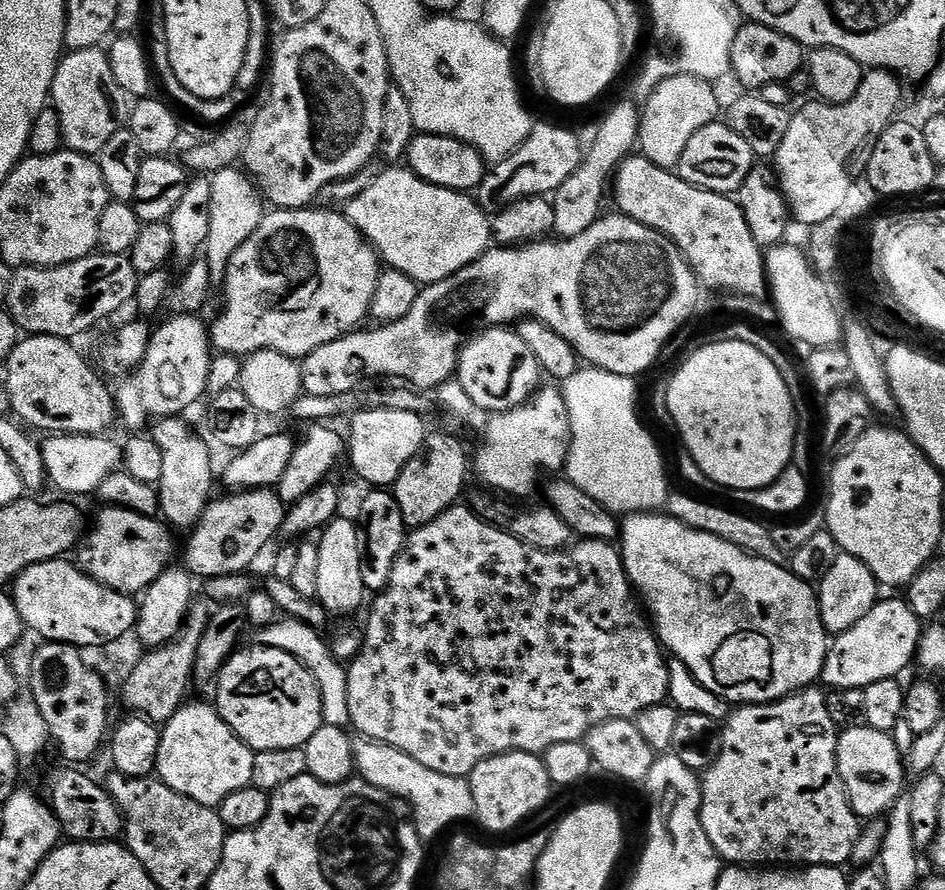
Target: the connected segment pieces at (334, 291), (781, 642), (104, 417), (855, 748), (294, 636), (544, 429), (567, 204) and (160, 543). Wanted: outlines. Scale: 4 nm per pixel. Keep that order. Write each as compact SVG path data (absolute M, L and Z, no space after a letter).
M309 206L306 208L286 208L269 211L258 228L254 230L246 242L242 243L237 253L230 258L228 273L225 274L225 284L222 289L224 309L221 310L220 317L213 324L210 324L212 347L217 353L247 358L256 352L266 351L277 352L283 356L293 358L303 358L309 356L314 350L318 350L318 346L326 346L326 342L334 342L339 336L345 336L347 332L359 329L365 323L365 321L363 322L364 316L366 320L372 306L374 290L378 286L378 278L382 271L382 261L377 256L375 248L368 243L368 239L348 221L347 215L340 213L339 216L336 213L339 211L336 210L323 212L322 209L316 207Z
M659 511L638 512L629 515L621 523L618 537L620 557L624 560L624 569L628 575L628 581L632 583L633 589L642 597L643 603L654 621L654 631L661 645L675 659L681 660L690 670L690 674L694 674L694 678L698 678L698 682L702 682L702 686L706 686L706 690L718 694L732 706L771 704L772 701L780 700L783 696L790 696L794 692L801 692L804 688L813 687L823 677L824 663L828 657L830 643L830 633L824 628L824 623L820 617L820 602L813 585L798 579L787 567L774 562L766 562L762 557L751 555L745 552L743 548L734 546L714 534L706 534L702 530L686 526L681 520L676 519L675 515L662 515L664 514Z
M29 335L21 339L16 349L8 356L6 371L8 371L8 400L15 415L29 429L41 428L44 434L86 434L87 436L99 436L109 431L108 427L118 417L118 400L104 383L105 377L95 367L88 365L88 360L75 347L73 341L63 340L57 336Z
M867 726L848 728L836 741L836 765L850 806L861 818L880 818L901 799L906 781L906 760L893 737Z
M280 619L265 623L257 631L261 632L257 634L255 643L261 648L277 648L286 654L298 657L312 671L313 678L320 684L320 696L324 699L324 724L329 728L344 728L346 722L350 721L350 686L347 667L332 653L331 643L320 637L323 636L321 629L311 628L301 620Z
M541 387L532 399L509 412L498 412L487 417L488 425L484 428L484 445L474 452L474 472L480 475L484 484L489 484L491 491L508 498L524 498L536 488L540 472L556 474L565 467L571 452L571 424L567 414L566 402L561 389Z
M635 103L616 104L600 120L600 125L596 128L596 137L592 140L592 145L588 144L586 151L583 153L583 160L576 170L550 196L554 206L554 226L552 232L559 239L569 240L578 234L586 234L590 226L599 220L602 215L600 207L604 204L604 191L609 191L610 181L615 177L616 170L620 163L637 151L640 143L640 108Z
M104 506L101 509L96 516L96 525L93 528L91 525L79 549L79 563L89 576L106 586L125 594L143 593L173 563L173 533L167 523L156 521L148 514L133 512L131 508Z

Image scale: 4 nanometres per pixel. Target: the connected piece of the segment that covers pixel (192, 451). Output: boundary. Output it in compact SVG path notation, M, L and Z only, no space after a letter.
M179 415L157 419L155 424L156 429L150 432L150 437L164 455L162 476L158 483L160 512L163 519L173 529L191 530L204 517L204 512L214 496L212 493L212 452L208 449L207 442Z

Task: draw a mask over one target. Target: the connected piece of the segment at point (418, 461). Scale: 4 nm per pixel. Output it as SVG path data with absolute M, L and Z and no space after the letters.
M444 432L425 435L424 444L406 462L402 474L398 474L394 485L394 495L402 510L409 529L426 526L426 522L434 522L438 514L457 507L460 495L464 492L464 483L470 476L470 452L456 436L447 436Z

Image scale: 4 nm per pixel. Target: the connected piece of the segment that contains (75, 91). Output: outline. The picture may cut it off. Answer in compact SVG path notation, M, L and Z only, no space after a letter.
M100 48L72 50L61 59L54 74L50 104L60 115L64 148L90 157L100 153L130 116L130 98L118 86L109 53Z

